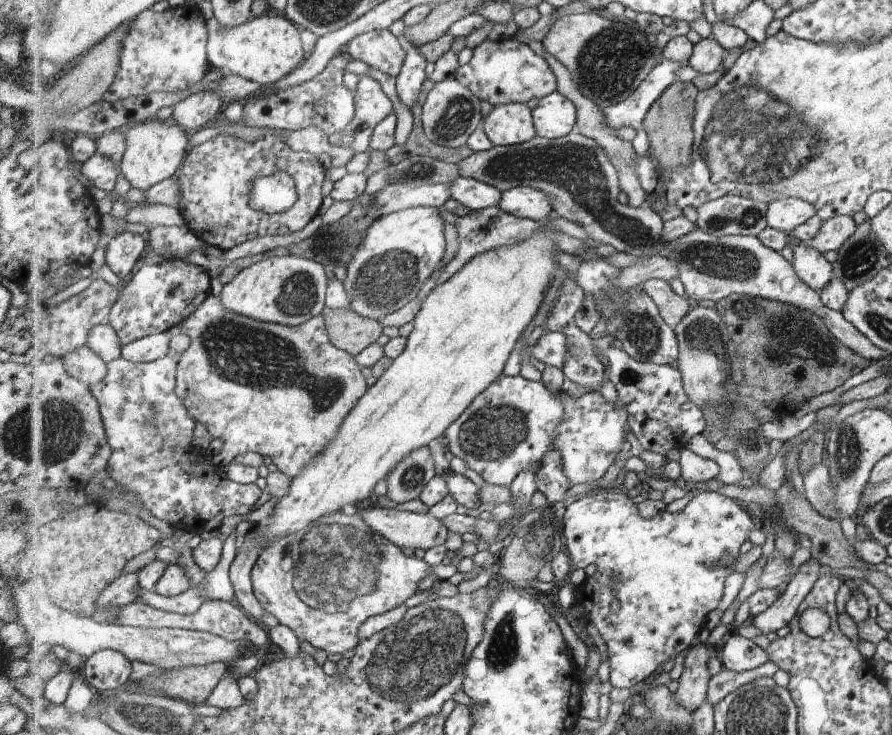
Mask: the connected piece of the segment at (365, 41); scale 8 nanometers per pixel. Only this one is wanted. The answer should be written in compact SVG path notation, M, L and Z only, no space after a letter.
M388 29L361 34L348 44L348 50L352 59L362 60L396 78L403 71L409 53L402 40Z

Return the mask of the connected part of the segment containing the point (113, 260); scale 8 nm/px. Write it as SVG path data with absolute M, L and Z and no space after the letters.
M124 231L114 237L106 250L106 263L120 278L134 272L142 254L150 249L145 234Z

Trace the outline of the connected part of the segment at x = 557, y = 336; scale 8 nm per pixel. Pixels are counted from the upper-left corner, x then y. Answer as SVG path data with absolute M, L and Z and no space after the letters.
M564 331L545 334L532 346L532 353L546 365L557 366L564 370L567 354L569 352L569 340Z

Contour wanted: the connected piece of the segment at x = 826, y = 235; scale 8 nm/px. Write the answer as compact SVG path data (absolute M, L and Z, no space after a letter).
M838 215L833 219L826 218L825 225L821 230L821 233L818 234L812 243L805 245L812 245L817 249L820 249L823 253L828 254L828 252L831 252L831 250L840 250L846 244L846 242L848 242L848 239L857 233L858 229L858 222L856 222L852 216Z

